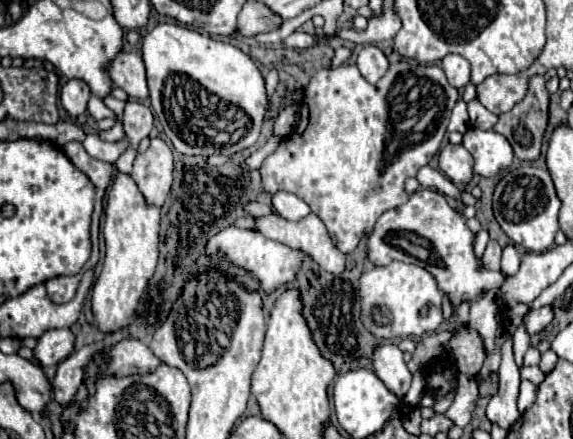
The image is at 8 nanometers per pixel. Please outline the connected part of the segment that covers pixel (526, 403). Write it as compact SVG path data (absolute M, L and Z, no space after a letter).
M521 381L519 401L517 401L517 405L519 405L519 411L521 411L521 413L525 413L525 409L533 405L533 401L535 401L535 391L537 391L537 387L535 387L535 385L531 385L529 381Z

